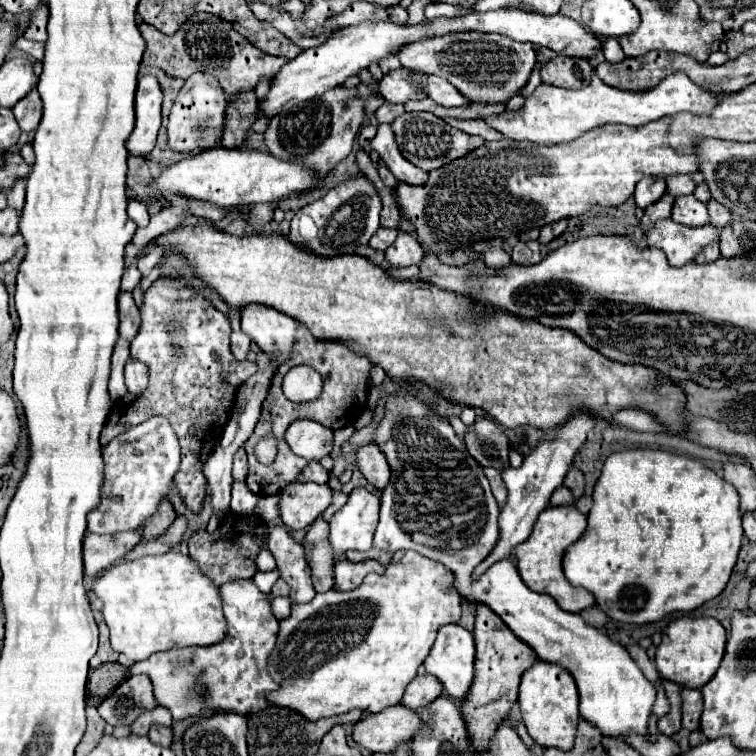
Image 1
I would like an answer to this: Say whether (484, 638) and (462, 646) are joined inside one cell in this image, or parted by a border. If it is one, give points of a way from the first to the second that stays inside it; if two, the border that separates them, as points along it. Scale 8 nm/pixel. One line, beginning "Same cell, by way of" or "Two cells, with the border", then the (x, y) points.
Two cells, with the border (459, 704), (466, 699), (466, 695), (470, 691), (471, 684), (474, 682), (474, 661), (476, 658), (476, 646), (472, 632)

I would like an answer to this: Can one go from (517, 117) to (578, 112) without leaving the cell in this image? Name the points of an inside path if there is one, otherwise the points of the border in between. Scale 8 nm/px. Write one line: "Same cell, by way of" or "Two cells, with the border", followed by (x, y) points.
Same cell, by way of (524, 130), (575, 114)

